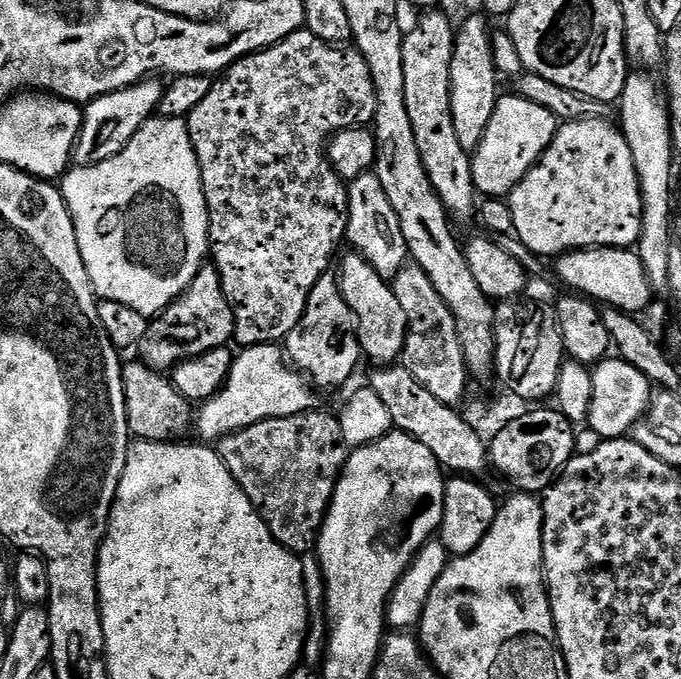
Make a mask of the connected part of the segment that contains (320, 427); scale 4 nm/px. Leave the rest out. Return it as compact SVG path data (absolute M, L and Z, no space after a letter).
M309 410L297 416L263 420L254 426L232 432L218 444L226 470L234 474L234 482L242 486L242 490L266 522L270 534L274 534L274 538L286 550L297 554L308 554L315 549L316 537L319 536L320 527L324 525L324 516L332 505L336 482L340 479L340 471L344 469L350 451L342 436L339 415L332 413L331 416L328 412L316 411Z

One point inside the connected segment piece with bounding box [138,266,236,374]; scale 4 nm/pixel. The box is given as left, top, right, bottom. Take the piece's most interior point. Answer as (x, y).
(201, 320)

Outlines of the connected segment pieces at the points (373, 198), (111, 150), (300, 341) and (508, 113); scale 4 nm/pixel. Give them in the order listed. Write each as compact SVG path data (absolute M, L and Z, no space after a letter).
M375 171L362 174L348 184L348 234L347 243L353 244L355 251L383 280L391 281L409 263L410 257L406 238L402 238L402 226L398 226L398 214L394 214L394 206L390 206L390 198L386 198L386 190L382 190L382 182L378 182Z
M149 78L140 83L99 96L83 109L84 121L80 127L80 137L72 150L72 164L78 168L94 166L98 162L106 162L106 158L114 158L138 134L138 130L148 120L157 115L160 99L165 85L159 84L159 79Z
M335 271L325 272L308 299L308 309L298 326L286 337L286 356L291 367L303 374L317 389L340 388L356 372L362 361L360 341L356 338L356 320Z
M518 94L501 95L494 106L490 126L482 134L482 142L470 156L477 193L484 198L507 197L544 155L556 137L557 127L556 116L546 106L534 106L534 102Z

